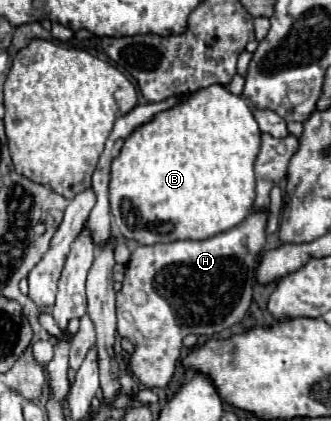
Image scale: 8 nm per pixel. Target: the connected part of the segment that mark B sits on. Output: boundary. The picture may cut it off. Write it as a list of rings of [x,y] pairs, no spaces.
[[[223,85],[183,95],[179,105],[157,113],[153,121],[139,127],[111,163],[109,191],[117,229],[125,239],[141,245],[157,245],[179,239],[203,241],[243,223],[255,201],[253,163],[259,155],[259,145],[261,131],[243,97],[229,93]]]

